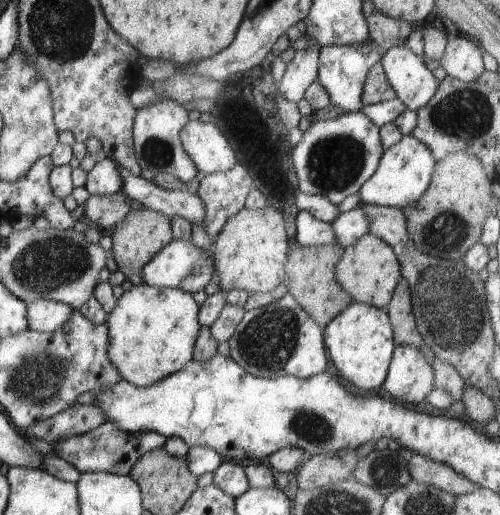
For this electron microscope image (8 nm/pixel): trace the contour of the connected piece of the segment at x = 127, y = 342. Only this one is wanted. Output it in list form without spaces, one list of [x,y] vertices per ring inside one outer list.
[[[147,284],[134,286],[117,299],[106,320],[109,328],[107,354],[121,379],[145,387],[185,368],[193,360],[195,340],[202,328],[199,308],[189,292]]]

